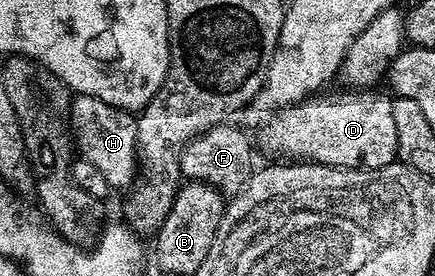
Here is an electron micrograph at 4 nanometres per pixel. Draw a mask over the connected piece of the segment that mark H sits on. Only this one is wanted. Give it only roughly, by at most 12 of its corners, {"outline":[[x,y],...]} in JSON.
{"outline":[[75,94],[78,153],[123,192],[140,169],[137,118]]}

